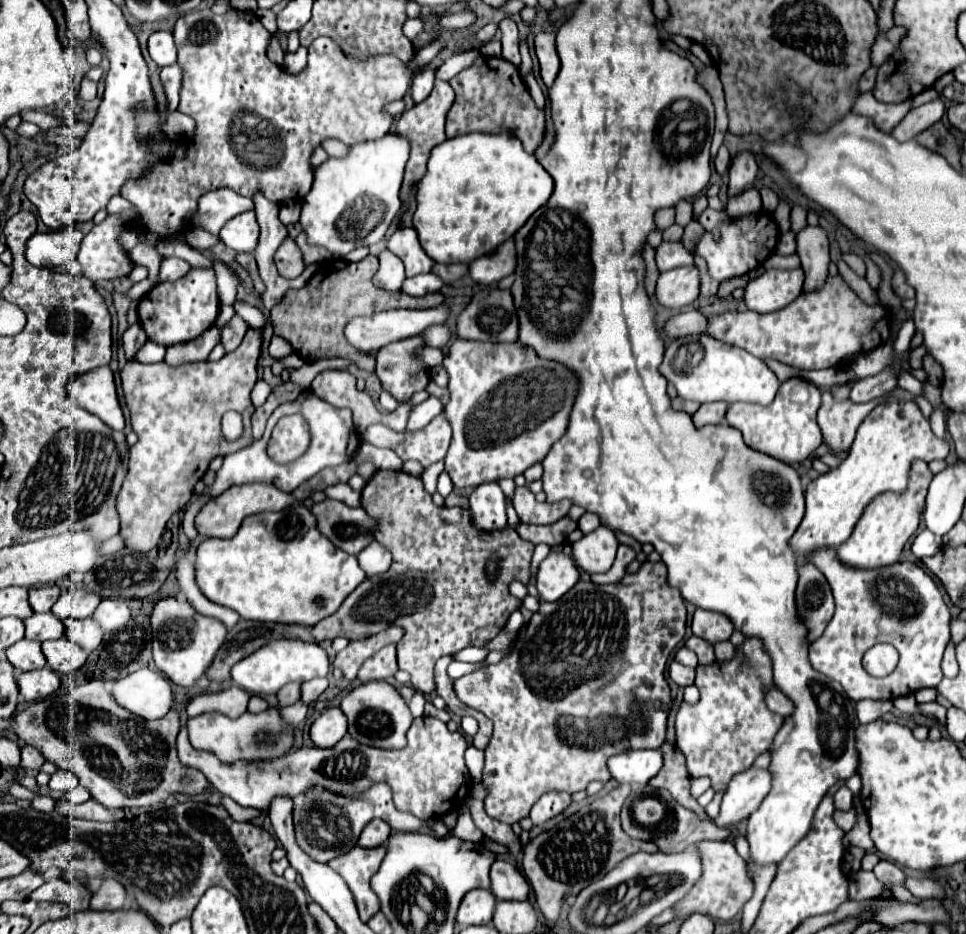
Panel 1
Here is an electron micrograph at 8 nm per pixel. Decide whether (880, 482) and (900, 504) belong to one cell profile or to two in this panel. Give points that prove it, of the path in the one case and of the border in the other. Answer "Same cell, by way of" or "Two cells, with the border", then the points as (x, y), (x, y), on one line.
Two cells, with the border (860, 519), (865, 514), (866, 507), (869, 507), (869, 504), (874, 499), (889, 492), (905, 494), (909, 483), (909, 472), (915, 462)

